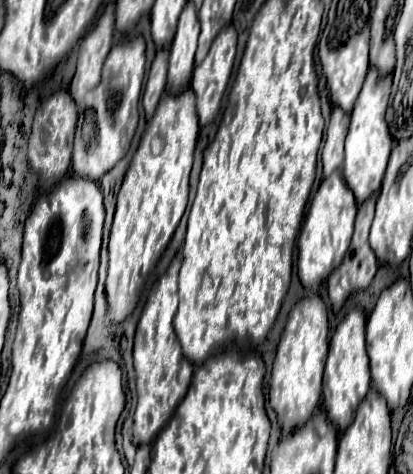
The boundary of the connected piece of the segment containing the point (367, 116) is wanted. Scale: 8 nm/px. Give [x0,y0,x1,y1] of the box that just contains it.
[343,67,393,203]

